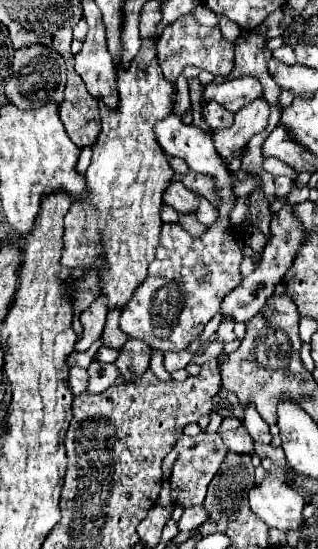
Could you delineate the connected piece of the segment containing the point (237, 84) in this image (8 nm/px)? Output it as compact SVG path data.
M236 77L224 83L210 83L204 89L204 101L216 101L224 109L236 113L240 107L248 105L256 97L262 95L260 81L256 77Z

